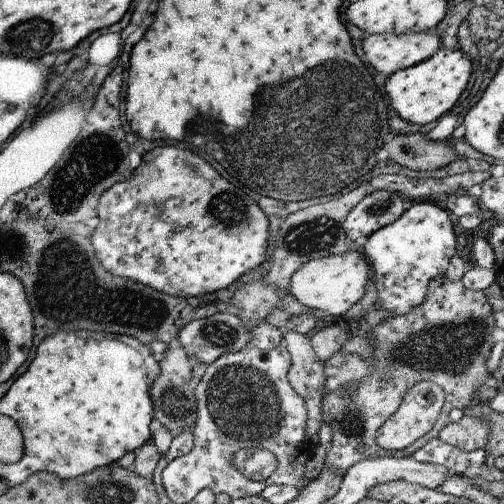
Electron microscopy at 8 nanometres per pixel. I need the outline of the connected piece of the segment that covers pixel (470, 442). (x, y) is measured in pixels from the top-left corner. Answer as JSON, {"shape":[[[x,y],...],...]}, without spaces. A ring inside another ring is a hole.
{"shape":[[[464,416],[457,422],[447,424],[439,433],[439,439],[458,446],[463,451],[484,449],[489,435],[489,426],[485,419],[478,416]]]}

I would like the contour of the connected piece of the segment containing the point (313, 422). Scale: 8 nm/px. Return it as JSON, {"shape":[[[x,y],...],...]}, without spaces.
{"shape":[[[284,330],[282,343],[291,353],[290,382],[307,406],[308,438],[318,442],[317,432],[322,423],[321,404],[326,380],[323,362],[314,352],[308,334]]]}

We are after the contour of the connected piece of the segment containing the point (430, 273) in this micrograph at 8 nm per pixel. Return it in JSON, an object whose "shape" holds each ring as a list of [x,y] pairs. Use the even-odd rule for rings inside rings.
{"shape":[[[424,202],[424,204],[413,204],[394,222],[373,232],[367,237],[367,242],[360,250],[370,266],[381,308],[400,316],[415,309],[415,306],[427,297],[428,285],[434,276],[445,274],[450,258],[456,252],[456,236],[454,236],[454,226],[446,209],[443,206]]]}

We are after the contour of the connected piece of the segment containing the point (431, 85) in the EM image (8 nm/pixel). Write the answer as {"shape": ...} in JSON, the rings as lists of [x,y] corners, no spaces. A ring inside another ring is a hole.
{"shape":[[[441,48],[426,61],[391,74],[385,80],[385,91],[390,97],[392,108],[398,112],[400,118],[418,127],[419,124],[434,122],[450,112],[450,106],[454,106],[464,92],[470,74],[472,62],[466,53]]]}

